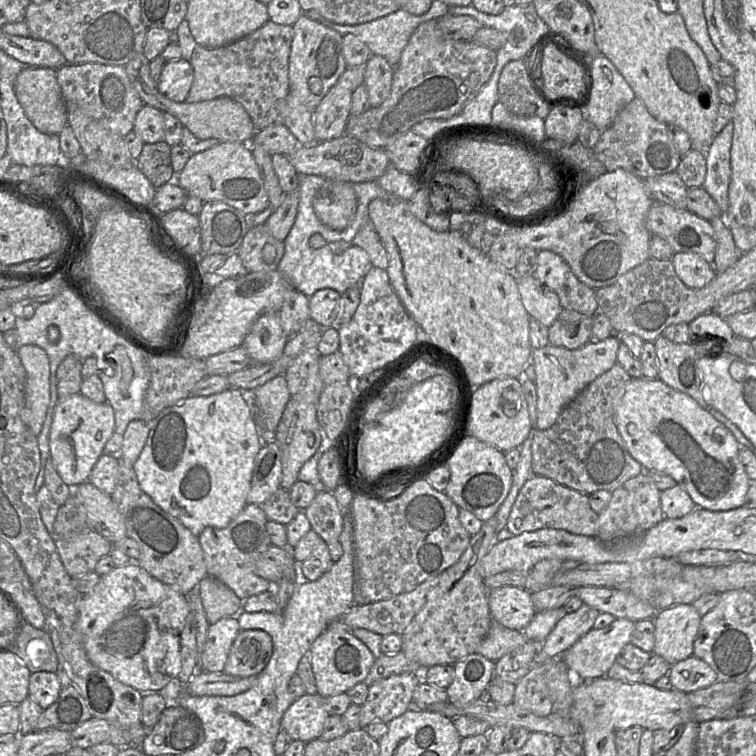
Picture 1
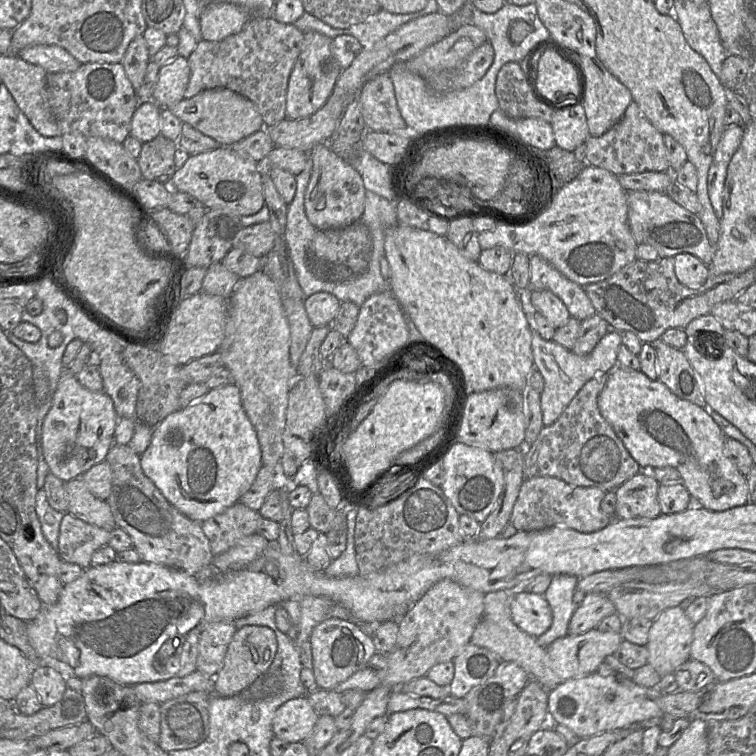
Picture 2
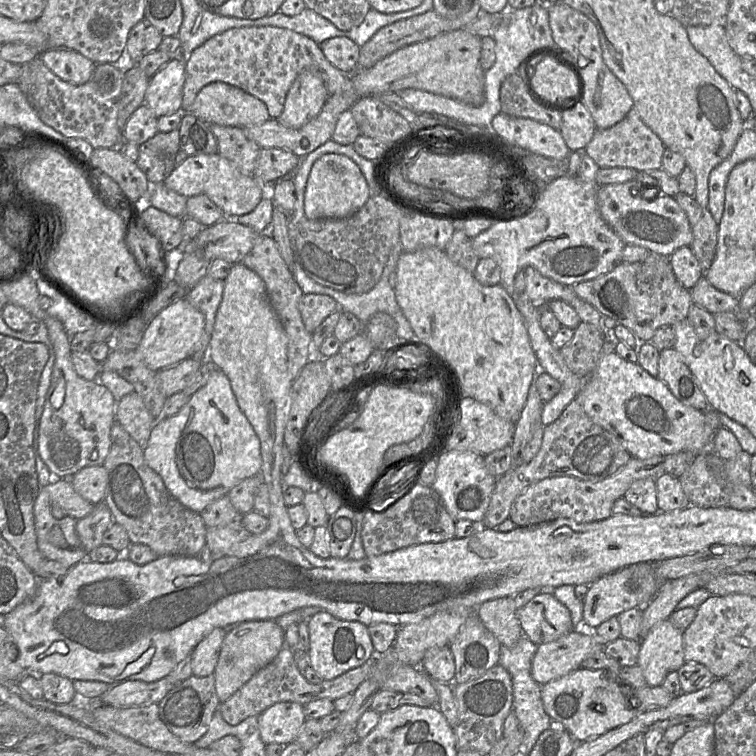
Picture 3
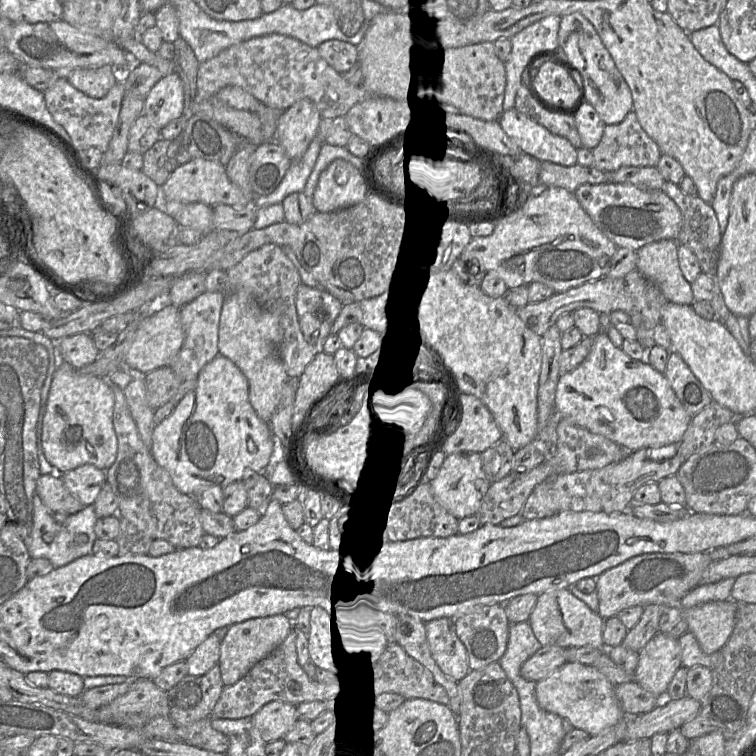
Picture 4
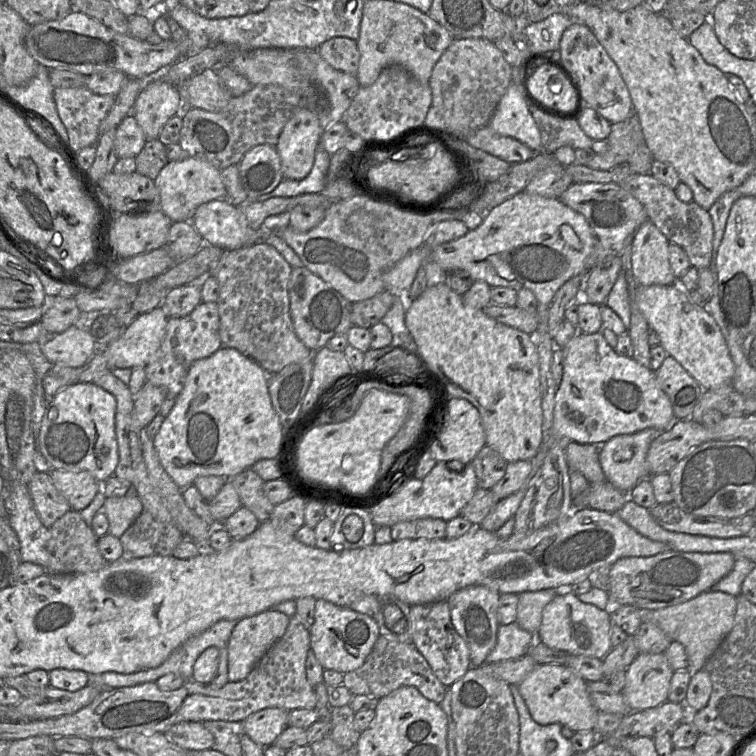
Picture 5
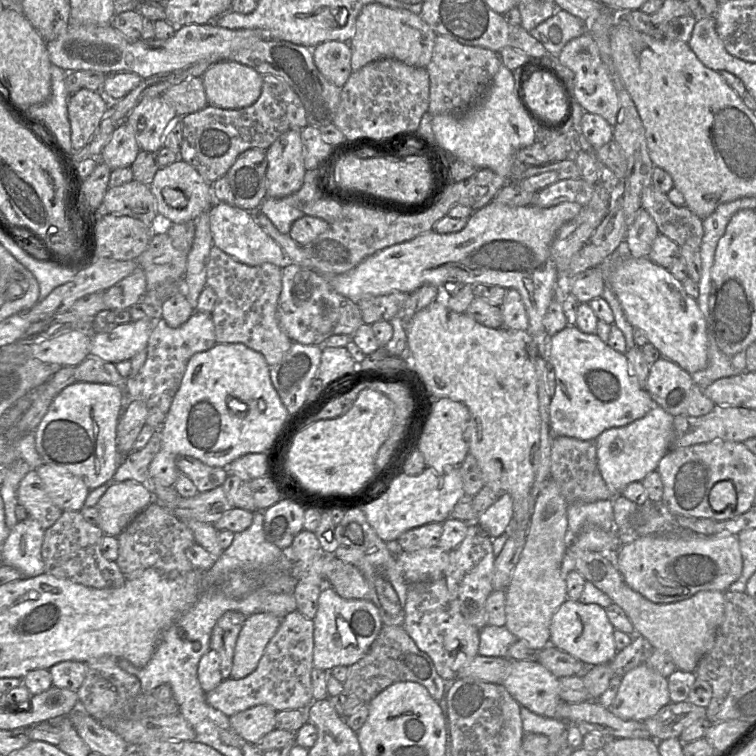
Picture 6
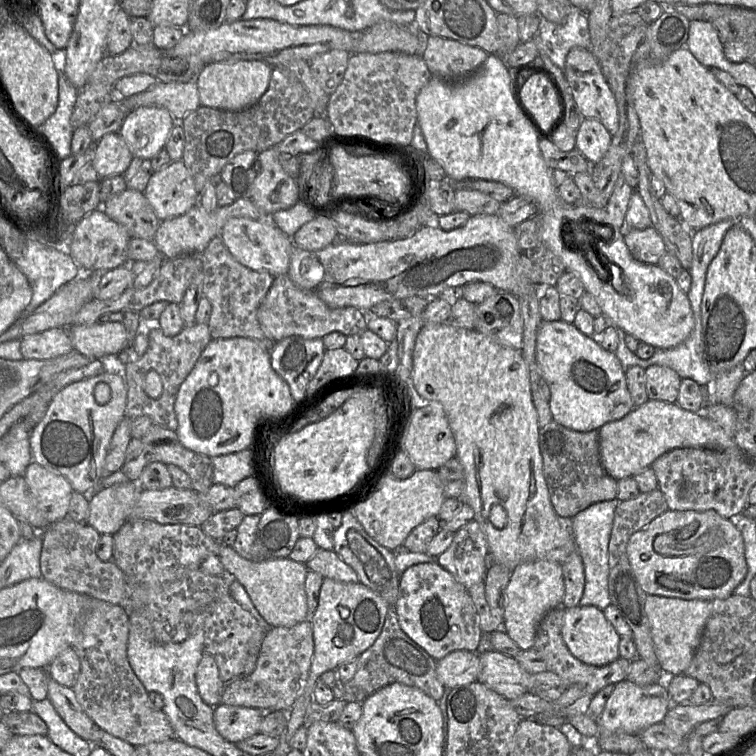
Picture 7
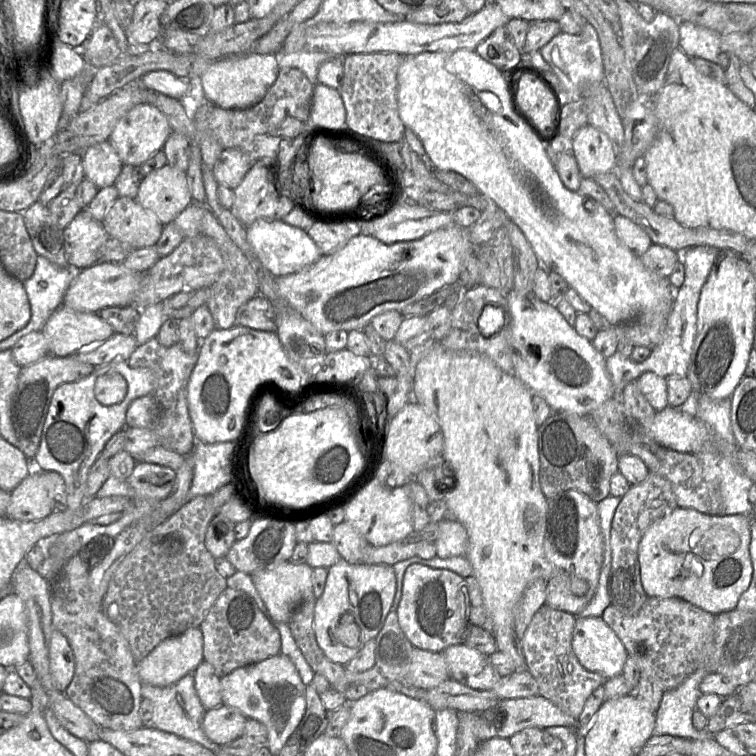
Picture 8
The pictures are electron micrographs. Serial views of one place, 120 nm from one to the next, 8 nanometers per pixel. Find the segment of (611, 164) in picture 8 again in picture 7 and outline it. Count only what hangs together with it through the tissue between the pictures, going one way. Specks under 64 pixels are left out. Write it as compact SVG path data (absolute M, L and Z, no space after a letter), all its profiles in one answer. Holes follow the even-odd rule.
M584 118L577 131L576 149L591 163L598 163L608 151L612 135L597 119Z

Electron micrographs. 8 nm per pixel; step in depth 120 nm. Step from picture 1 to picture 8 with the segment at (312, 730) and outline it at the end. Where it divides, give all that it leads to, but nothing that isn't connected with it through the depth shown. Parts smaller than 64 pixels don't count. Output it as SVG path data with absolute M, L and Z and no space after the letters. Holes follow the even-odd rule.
M221 704L206 710L202 727L212 742L224 745L242 736L247 719L238 709Z

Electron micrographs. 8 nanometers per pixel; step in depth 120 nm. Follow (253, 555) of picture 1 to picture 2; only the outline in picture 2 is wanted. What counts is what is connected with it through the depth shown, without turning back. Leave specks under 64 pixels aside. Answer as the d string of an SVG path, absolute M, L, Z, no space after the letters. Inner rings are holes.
M241 502L227 508L201 523L209 540L213 556L219 555L234 546L243 538L257 533L262 516Z

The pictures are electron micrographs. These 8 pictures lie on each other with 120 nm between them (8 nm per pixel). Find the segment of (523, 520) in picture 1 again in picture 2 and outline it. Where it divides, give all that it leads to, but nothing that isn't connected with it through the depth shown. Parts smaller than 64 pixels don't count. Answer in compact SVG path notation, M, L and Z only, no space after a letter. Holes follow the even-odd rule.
M551 476L525 478L509 522L517 531L538 531L562 526L582 533L596 532L605 528L612 520L600 508L605 495L606 491L600 488L573 486Z

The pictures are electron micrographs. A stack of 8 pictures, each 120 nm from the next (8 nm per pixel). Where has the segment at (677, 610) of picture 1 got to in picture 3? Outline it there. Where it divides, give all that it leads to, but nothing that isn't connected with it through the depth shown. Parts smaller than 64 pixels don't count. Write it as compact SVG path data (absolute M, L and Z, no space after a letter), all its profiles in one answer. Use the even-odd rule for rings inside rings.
M666 619L641 639L637 665L648 686L662 686L665 677L685 663L683 633Z

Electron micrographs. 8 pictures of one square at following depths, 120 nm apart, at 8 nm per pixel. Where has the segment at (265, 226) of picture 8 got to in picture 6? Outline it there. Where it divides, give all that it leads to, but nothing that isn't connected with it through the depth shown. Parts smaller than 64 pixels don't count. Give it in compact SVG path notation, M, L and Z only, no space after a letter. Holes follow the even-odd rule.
M214 202L209 217L213 245L238 262L249 266L271 263L280 268L292 263L281 246L259 226L251 212L224 202Z

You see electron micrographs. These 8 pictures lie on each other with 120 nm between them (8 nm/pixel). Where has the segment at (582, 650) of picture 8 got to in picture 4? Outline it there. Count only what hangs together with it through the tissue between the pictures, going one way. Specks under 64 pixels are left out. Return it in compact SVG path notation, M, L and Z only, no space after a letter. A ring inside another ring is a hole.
M568 589L551 590L540 594L528 618L541 647L556 645L563 648L592 646L604 649L602 638L604 619L575 597Z

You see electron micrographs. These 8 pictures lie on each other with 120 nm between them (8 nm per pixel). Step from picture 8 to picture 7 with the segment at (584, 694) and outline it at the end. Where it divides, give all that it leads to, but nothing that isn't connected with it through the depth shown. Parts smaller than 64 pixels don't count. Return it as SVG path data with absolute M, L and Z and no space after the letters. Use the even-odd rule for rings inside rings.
M563 607L551 609L544 615L537 627L533 649L544 659L547 671L556 673L568 687L572 685L580 686L592 696L595 696L597 692L607 685L613 684L615 686L615 684L625 680L632 661L619 657L605 666L592 666L582 663L571 654L561 635L564 610Z

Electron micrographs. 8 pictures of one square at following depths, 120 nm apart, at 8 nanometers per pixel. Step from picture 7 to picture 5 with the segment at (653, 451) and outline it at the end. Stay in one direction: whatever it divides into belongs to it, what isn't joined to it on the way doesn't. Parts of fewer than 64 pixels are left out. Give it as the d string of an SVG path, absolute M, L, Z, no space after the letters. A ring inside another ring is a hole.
M647 428L633 434L618 435L599 447L599 464L607 482L622 491L630 491L639 481L649 478L647 472L646 456L652 441L660 432Z

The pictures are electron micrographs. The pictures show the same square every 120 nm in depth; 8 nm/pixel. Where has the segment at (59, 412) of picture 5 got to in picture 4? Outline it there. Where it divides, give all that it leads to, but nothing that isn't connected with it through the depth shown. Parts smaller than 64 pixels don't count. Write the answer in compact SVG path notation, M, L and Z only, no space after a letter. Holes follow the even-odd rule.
M55 342L56 370L45 404L41 428L41 447L49 464L66 473L90 464L107 470L117 455L117 438L113 428L114 393L107 378L84 376L62 359Z

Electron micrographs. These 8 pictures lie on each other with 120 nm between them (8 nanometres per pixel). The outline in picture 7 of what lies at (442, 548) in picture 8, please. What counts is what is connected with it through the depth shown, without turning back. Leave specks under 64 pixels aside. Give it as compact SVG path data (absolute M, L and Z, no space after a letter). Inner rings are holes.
M475 520L454 533L449 548L436 557L437 563L467 590L484 582L490 557L486 538Z

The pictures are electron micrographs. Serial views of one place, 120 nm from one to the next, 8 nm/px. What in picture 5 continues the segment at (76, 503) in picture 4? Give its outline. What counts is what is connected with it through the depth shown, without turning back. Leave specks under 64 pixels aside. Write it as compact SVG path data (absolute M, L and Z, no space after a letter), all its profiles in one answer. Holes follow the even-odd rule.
M36 472L27 485L33 504L44 526L51 525L71 509L54 486L48 472Z

